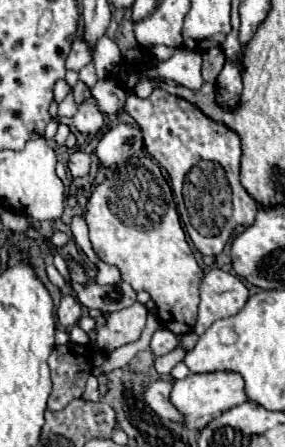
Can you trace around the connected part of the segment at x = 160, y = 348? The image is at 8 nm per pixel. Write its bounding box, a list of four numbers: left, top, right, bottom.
[151,327,177,355]

